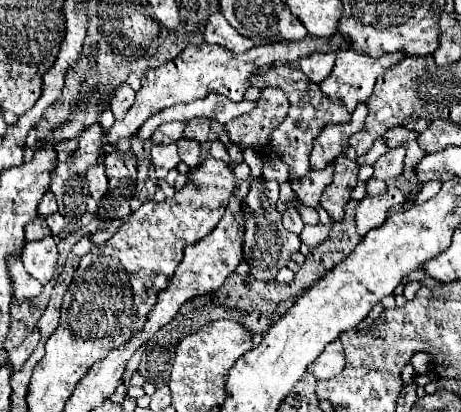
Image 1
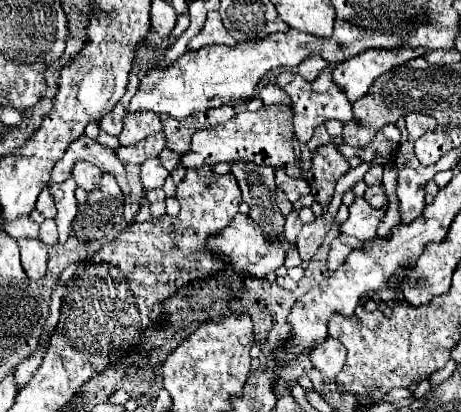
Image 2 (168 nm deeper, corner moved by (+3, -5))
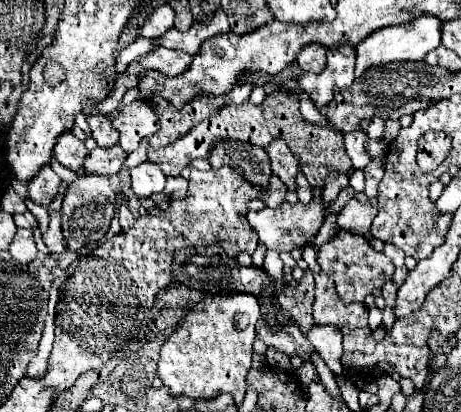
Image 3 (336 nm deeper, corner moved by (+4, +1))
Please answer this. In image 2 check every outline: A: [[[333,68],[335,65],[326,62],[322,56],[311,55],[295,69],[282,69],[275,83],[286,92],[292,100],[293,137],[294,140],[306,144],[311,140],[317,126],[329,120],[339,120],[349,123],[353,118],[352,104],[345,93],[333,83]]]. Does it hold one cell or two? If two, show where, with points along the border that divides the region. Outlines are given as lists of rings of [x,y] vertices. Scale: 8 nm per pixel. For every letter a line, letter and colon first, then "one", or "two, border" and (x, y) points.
A: two, border (328, 62), (316, 79), (305, 79), (294, 70)

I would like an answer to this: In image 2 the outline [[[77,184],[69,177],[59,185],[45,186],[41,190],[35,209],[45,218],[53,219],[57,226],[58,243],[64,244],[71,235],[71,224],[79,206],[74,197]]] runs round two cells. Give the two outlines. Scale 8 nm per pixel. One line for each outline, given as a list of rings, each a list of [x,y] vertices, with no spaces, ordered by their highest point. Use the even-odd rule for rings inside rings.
[[[71,177],[62,184],[49,187],[57,208],[57,214],[53,220],[57,226],[58,243],[60,244],[64,244],[71,235],[71,224],[75,218],[76,207],[79,206],[74,197],[76,188],[77,184]]]
[[[46,185],[44,189],[41,190],[38,200],[35,205],[35,209],[45,218],[53,219],[56,217],[57,208],[54,203],[51,191],[49,191],[49,186]]]

